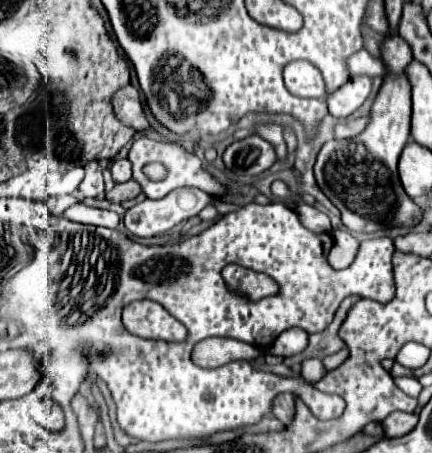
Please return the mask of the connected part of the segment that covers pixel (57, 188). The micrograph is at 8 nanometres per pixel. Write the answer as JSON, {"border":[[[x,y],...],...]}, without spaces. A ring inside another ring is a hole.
{"border":[[[76,167],[64,175],[52,175],[50,183],[48,183],[48,195],[64,195],[64,193],[72,193],[78,183],[84,177],[84,169]]]}

